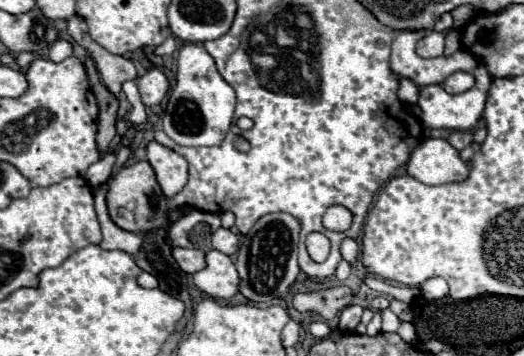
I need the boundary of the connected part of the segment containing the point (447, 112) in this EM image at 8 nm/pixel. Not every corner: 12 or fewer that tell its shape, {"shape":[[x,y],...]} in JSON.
{"shape":[[481,63],[474,87],[457,95],[419,89],[421,123],[467,131],[485,107],[491,77]]}

